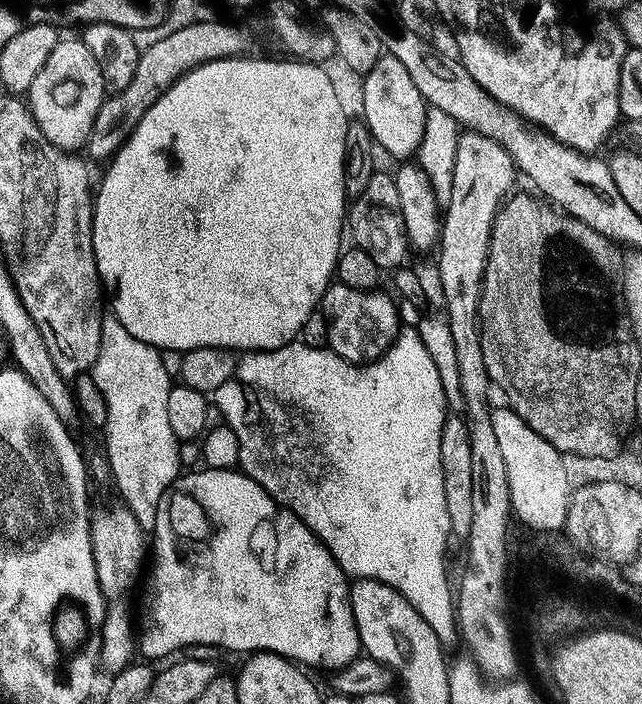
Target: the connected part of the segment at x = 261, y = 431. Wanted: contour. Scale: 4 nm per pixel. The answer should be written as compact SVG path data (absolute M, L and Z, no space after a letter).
M401 327L394 341L376 360L368 363L352 363L329 351L327 347L311 348L293 342L269 352L250 352L241 355L236 362L236 372L214 393L214 408L221 412L223 423L234 430L238 438L239 471L244 472L270 498L274 498L281 508L290 510L314 535L330 550L344 575L356 580L377 580L386 582L430 625L430 630L438 634L441 644L451 646L458 640L456 602L454 588L448 585L448 568L444 565L444 555L449 555L447 540L450 537L450 518L446 514L446 490L442 490L442 426L450 412L446 394L442 390L442 378L422 346L422 338L415 327Z

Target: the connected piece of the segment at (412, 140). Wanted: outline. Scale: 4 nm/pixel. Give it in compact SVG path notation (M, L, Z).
M382 54L368 72L363 73L363 123L375 143L381 144L395 158L415 157L422 142L422 130L426 124L427 112L418 86L414 86L410 73L398 62L398 58Z

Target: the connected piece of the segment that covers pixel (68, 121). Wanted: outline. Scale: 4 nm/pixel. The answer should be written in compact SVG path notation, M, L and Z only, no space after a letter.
M60 38L29 86L26 103L32 111L34 122L50 143L65 150L80 150L88 143L94 118L105 95L102 70L98 70L98 62L90 55L90 50L86 50L78 38Z

